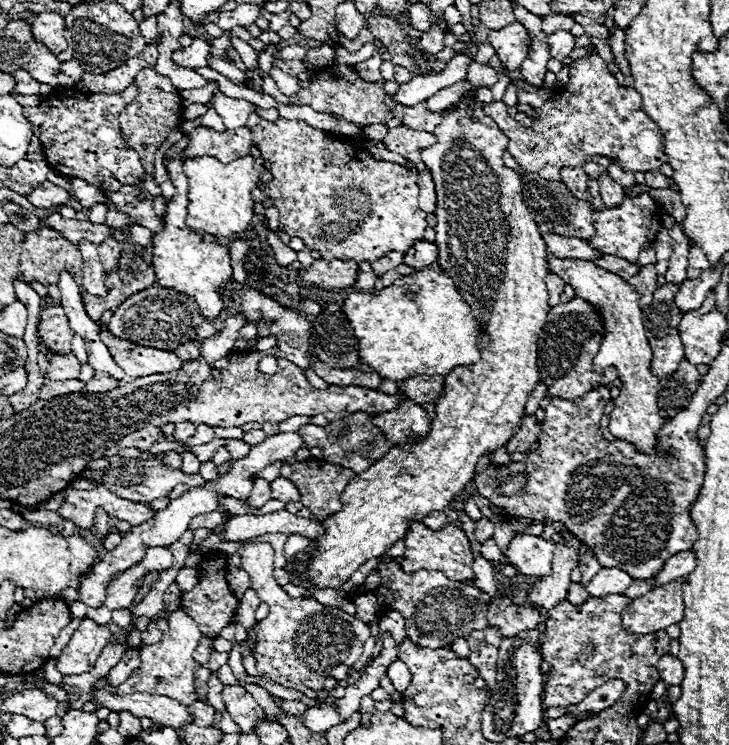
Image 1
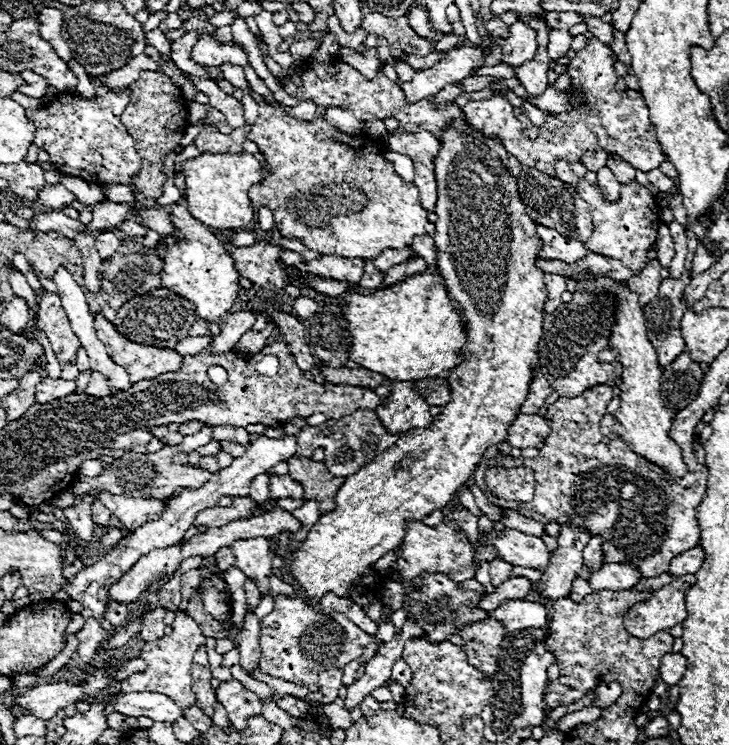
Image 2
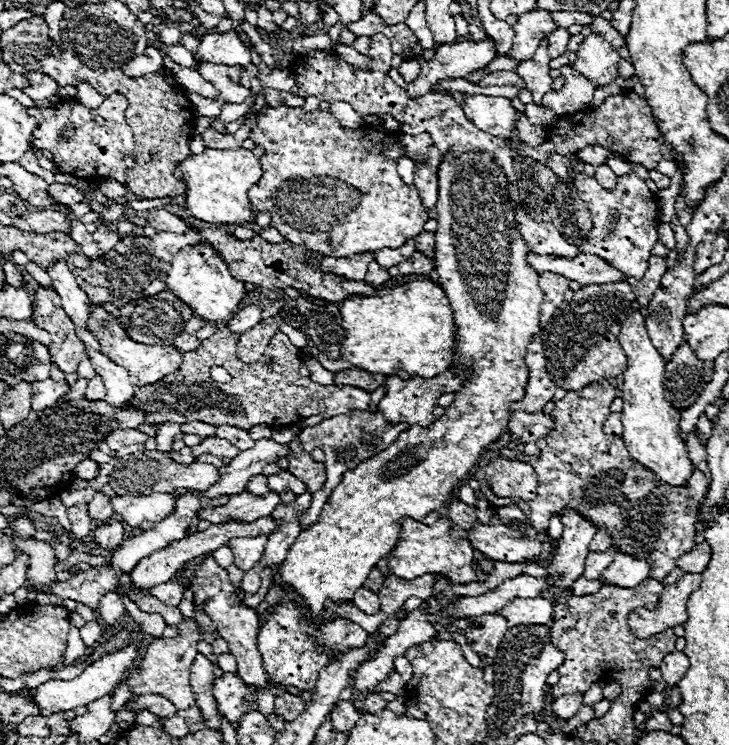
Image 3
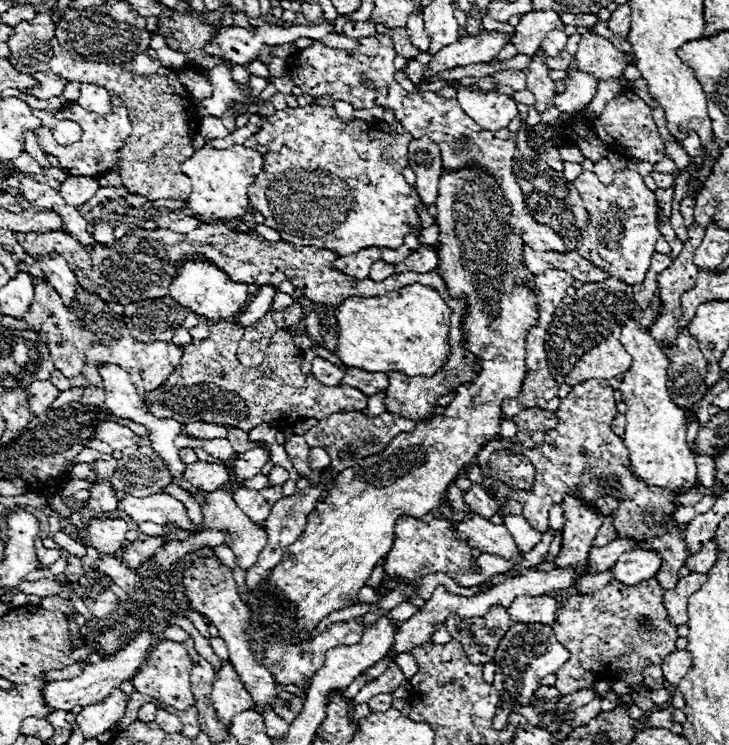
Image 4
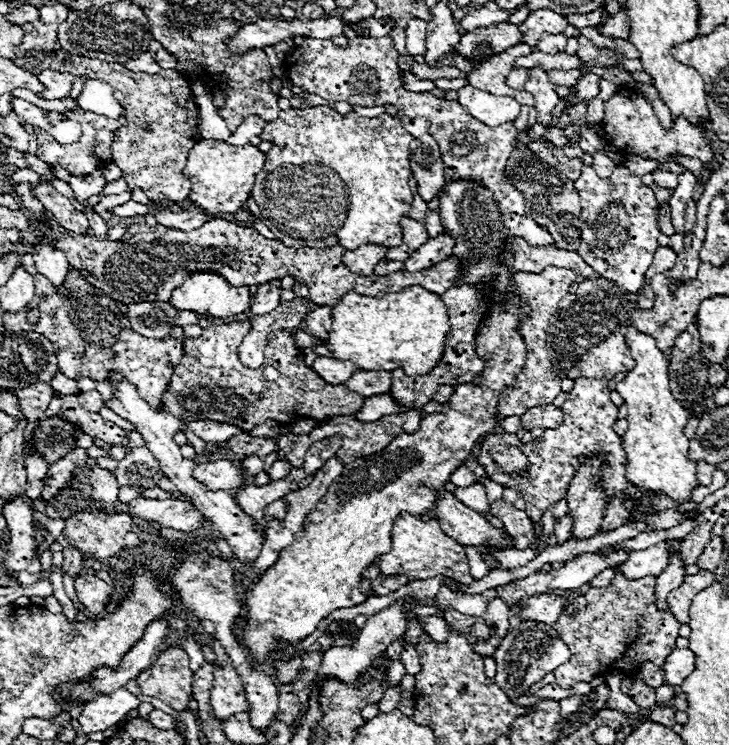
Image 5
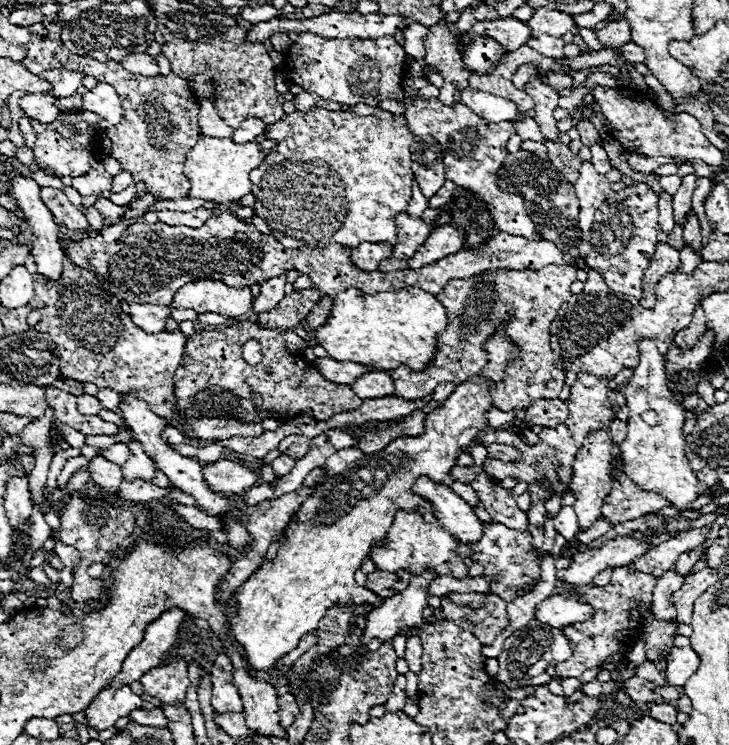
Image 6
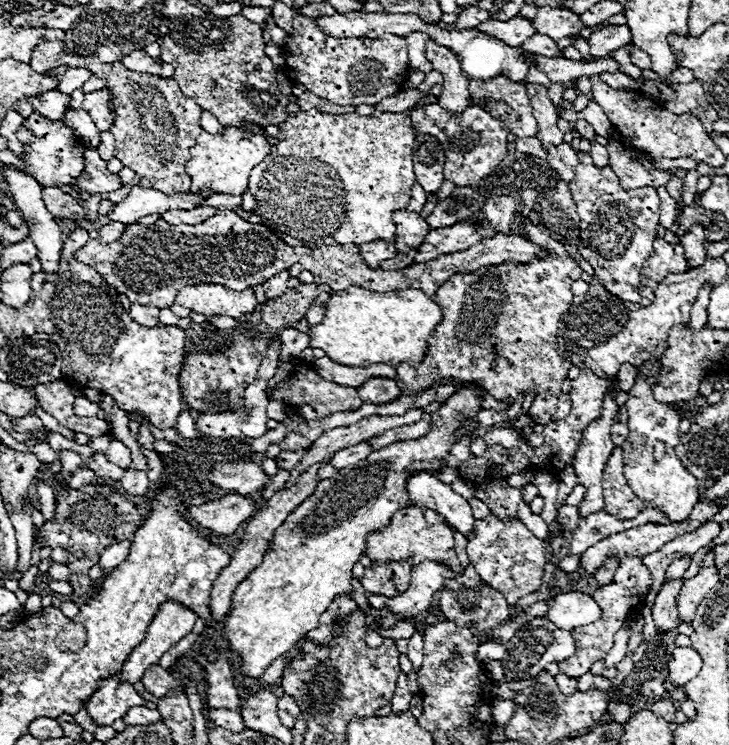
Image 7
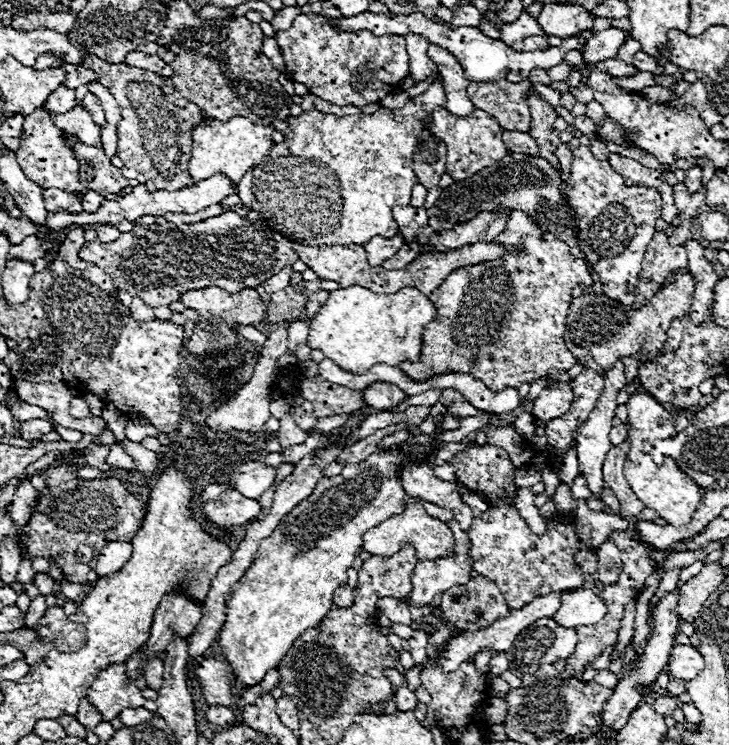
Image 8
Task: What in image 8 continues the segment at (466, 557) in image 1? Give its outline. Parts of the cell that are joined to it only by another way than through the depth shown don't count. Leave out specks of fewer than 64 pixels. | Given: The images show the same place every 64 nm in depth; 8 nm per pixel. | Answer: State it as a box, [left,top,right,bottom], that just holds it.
[362,502,452,560]

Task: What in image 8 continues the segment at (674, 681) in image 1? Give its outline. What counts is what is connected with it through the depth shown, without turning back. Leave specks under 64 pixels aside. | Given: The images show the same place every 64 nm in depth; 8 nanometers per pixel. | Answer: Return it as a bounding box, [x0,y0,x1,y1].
[668,644,704,682]

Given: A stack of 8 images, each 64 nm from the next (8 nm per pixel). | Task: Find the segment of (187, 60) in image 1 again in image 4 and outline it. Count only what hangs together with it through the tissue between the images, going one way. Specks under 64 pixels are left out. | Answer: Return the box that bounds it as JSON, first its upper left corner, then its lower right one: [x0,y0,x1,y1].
[206,22,334,64]

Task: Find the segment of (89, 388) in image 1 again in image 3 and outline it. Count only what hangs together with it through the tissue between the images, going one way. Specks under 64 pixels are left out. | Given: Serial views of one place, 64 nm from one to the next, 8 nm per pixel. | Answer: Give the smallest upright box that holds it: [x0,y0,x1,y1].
[84,376,106,400]

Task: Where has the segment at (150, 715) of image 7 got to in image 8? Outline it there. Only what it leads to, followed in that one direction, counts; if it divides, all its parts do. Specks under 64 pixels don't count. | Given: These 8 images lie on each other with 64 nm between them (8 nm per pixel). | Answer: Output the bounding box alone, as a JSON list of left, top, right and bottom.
[118,708,152,726]

